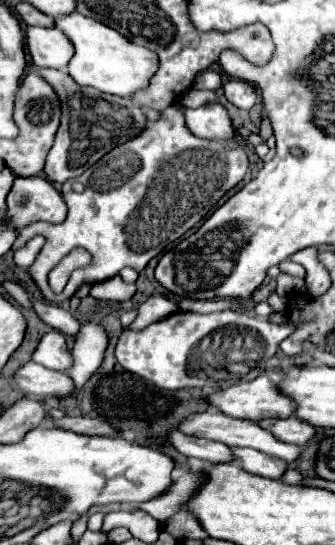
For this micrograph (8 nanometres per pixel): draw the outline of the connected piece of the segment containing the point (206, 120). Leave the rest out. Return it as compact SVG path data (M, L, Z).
M208 104L202 108L184 108L184 120L192 134L208 140L230 140L234 128L230 116L222 104Z

